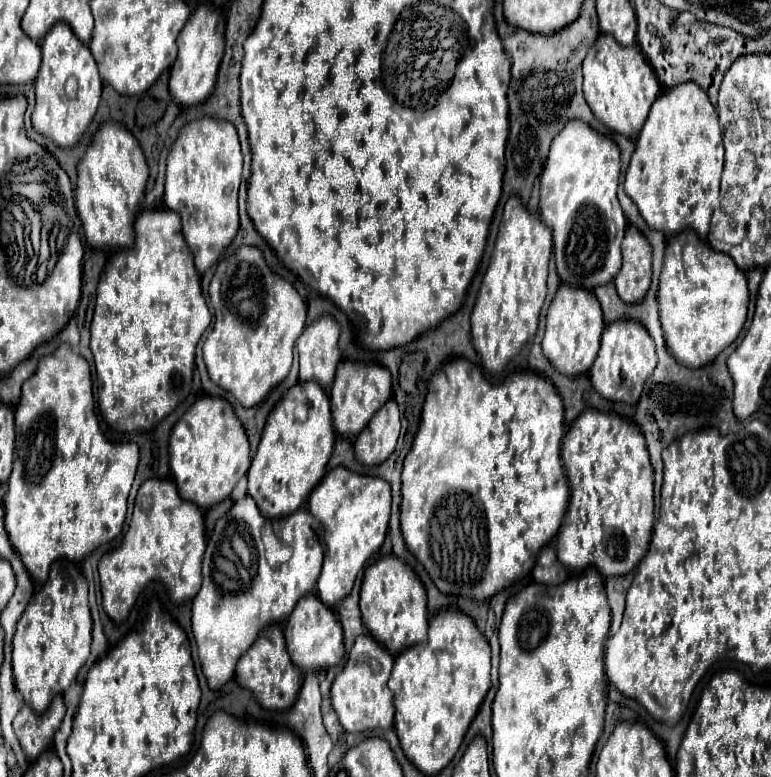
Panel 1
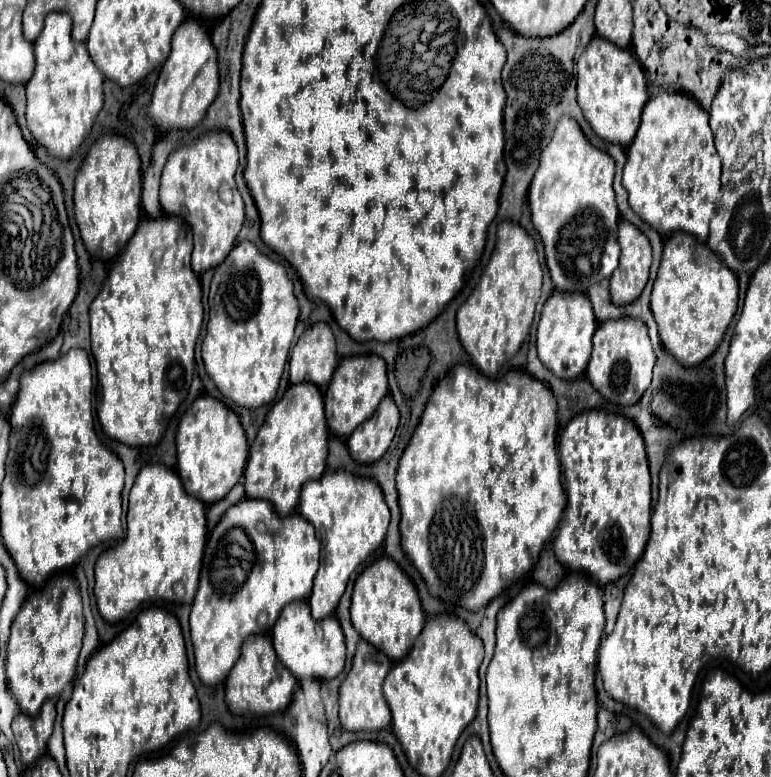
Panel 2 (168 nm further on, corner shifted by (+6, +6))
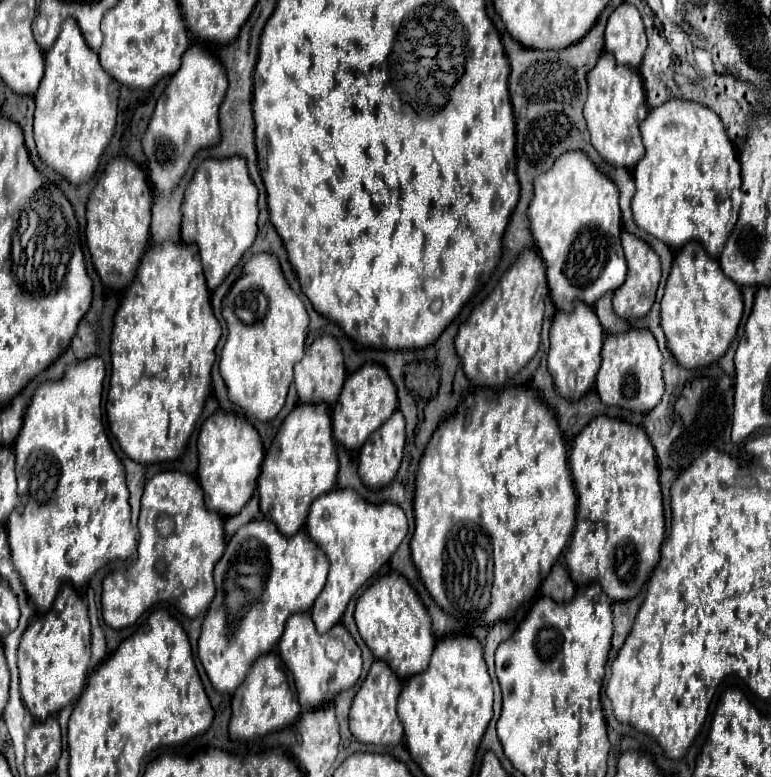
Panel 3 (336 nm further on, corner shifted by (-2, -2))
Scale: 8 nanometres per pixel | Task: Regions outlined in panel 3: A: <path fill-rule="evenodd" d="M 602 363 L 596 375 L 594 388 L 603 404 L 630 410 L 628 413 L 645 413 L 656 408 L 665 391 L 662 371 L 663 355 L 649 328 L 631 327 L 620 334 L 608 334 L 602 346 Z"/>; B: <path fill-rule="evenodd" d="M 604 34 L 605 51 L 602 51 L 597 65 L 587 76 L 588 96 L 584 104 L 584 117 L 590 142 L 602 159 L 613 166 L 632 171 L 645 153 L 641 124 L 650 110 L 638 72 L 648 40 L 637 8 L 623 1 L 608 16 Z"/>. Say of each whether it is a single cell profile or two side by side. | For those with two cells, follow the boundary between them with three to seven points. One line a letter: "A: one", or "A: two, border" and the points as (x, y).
A: one
B: two, border (605, 51), (608, 51), (620, 64), (637, 69)

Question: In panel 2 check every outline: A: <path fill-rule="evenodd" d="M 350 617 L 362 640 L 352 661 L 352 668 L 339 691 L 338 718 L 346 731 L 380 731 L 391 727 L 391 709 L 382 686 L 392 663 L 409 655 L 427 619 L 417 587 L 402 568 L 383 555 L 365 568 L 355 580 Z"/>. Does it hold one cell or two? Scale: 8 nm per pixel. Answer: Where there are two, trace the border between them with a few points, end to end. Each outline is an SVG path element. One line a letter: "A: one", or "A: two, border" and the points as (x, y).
A: two, border (362, 640), (364, 639), (382, 651), (392, 662)

